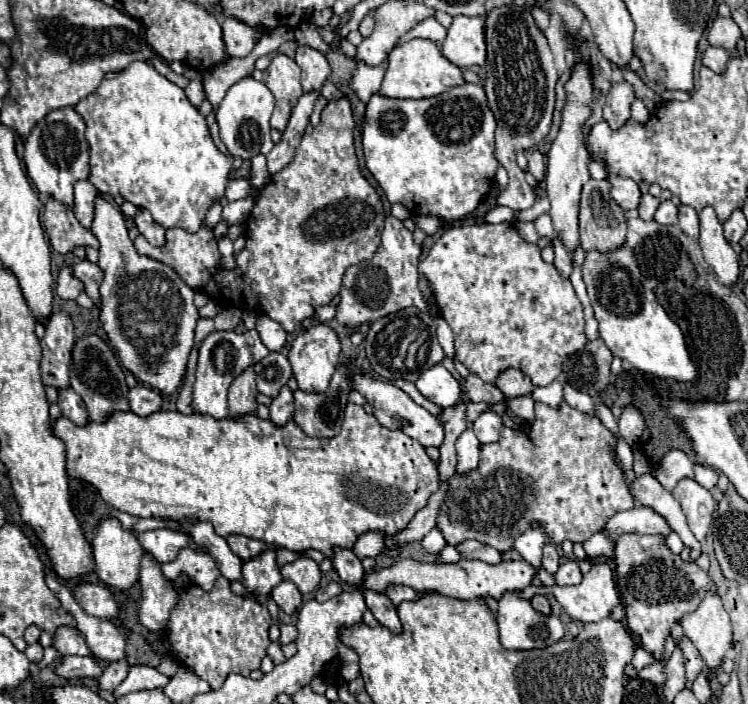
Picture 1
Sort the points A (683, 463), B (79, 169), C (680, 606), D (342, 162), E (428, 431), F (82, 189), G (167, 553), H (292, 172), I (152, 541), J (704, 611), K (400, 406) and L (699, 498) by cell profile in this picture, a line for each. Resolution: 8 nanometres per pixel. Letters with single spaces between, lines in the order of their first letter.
A
B
C
D H
E K
F
G I
J
L

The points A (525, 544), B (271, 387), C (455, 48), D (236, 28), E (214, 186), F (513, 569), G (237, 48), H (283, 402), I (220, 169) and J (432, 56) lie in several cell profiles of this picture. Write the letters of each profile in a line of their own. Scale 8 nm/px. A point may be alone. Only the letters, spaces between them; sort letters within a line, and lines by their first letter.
A
B
C
D G
E I
F
H
J

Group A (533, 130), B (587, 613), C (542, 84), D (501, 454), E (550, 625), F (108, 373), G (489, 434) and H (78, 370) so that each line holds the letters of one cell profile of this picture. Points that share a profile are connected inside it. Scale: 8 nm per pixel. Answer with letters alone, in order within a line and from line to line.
A C
B
D
E
F H
G

